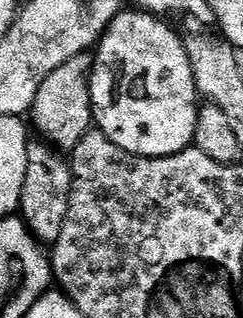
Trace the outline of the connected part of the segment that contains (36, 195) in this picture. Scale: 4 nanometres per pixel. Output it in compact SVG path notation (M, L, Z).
M31 143L27 146L25 183L21 191L18 212L39 242L54 243L59 240L69 215L73 171L70 160L55 146L46 143L38 144Z

